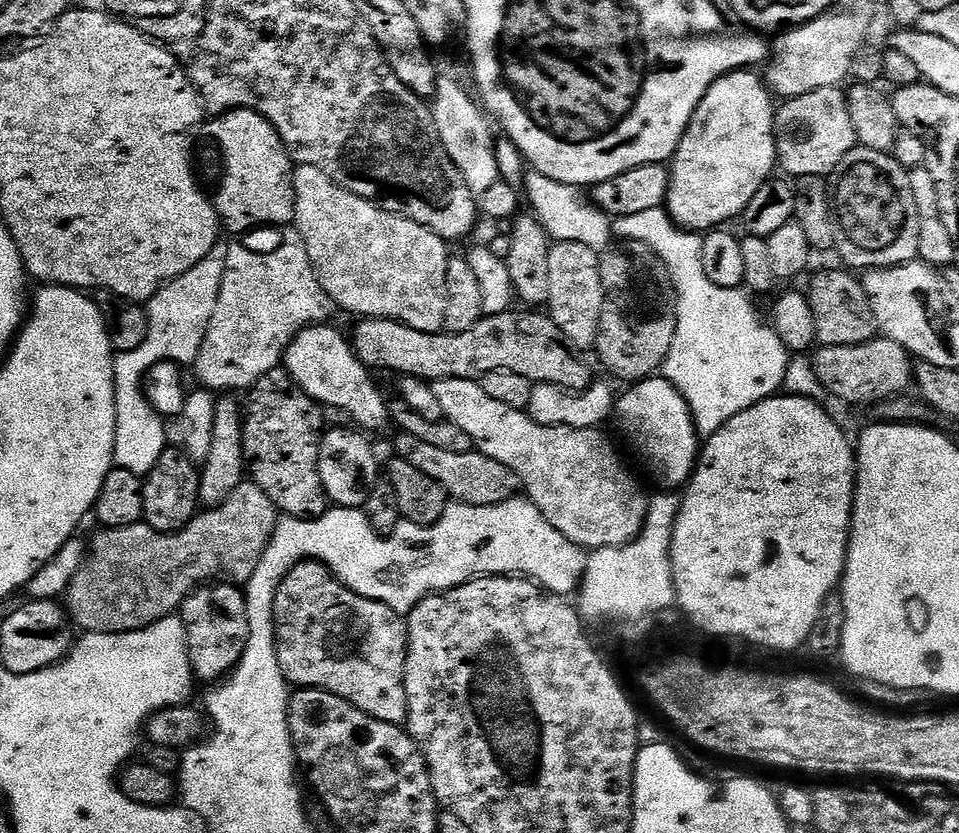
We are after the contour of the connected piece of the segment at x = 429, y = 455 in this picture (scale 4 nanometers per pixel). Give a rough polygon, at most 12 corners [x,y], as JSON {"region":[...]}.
{"region":[[397,437],[399,459],[418,466],[453,501],[517,499],[518,474],[475,450],[453,454]]}

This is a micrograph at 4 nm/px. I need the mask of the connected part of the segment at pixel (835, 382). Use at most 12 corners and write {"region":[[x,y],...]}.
{"region":[[898,342],[820,346],[818,382],[853,406],[899,397],[913,357]]}

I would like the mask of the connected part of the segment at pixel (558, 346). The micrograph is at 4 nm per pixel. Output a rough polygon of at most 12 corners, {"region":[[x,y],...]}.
{"region":[[540,310],[423,332],[364,318],[369,369],[479,381],[514,370],[583,392],[592,368]]}

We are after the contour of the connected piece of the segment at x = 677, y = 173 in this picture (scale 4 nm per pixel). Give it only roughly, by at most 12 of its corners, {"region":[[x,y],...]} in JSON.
{"region":[[719,76],[672,155],[666,211],[707,234],[777,171],[774,96]]}

